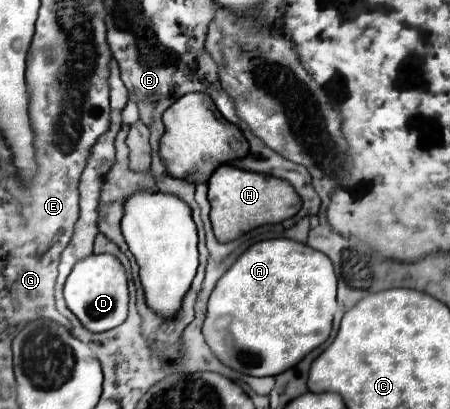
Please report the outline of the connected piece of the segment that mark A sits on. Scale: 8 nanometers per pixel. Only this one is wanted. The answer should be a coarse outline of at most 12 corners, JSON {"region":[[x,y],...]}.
{"region":[[251,245],[203,335],[227,367],[279,375],[329,339],[331,259]]}

